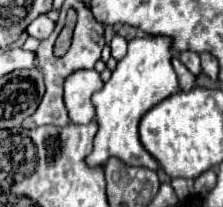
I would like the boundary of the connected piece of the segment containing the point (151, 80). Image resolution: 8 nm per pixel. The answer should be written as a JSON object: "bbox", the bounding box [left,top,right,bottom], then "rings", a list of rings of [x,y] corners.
{"bbox":[86,36,180,170],"rings":[[[144,36],[128,42],[128,54],[118,62],[112,78],[92,96],[98,118],[98,134],[94,138],[94,150],[86,158],[90,166],[106,164],[110,156],[118,156],[132,166],[144,166],[158,170],[158,162],[140,144],[138,126],[140,118],[164,98],[180,90],[176,70],[172,66],[172,38],[170,36]]]}

